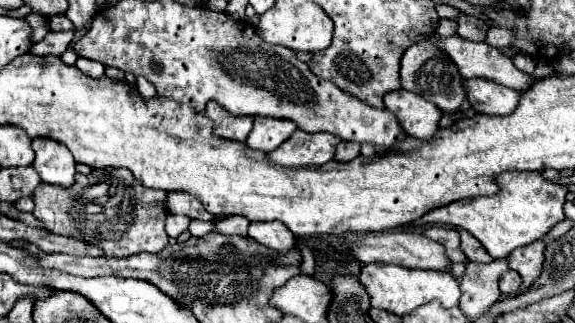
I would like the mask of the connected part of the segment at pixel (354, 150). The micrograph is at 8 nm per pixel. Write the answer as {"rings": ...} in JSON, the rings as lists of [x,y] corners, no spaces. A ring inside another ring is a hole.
{"rings":[[[340,143],[336,147],[336,155],[334,155],[334,161],[338,163],[346,163],[346,161],[354,161],[354,157],[360,155],[360,145],[358,143]]]}

